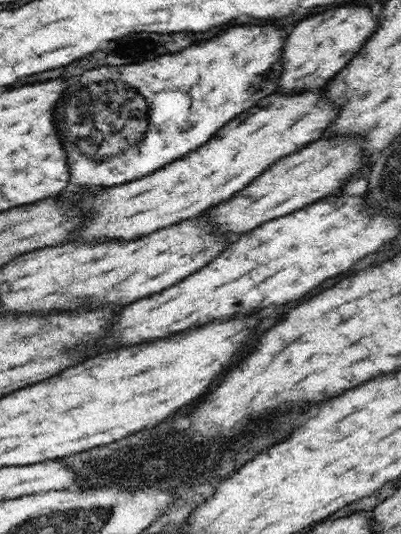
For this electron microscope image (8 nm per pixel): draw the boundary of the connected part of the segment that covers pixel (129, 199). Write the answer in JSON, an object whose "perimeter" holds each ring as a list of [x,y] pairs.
{"perimeter":[[[306,91],[300,95],[274,93],[274,95],[258,101],[258,105],[254,105],[254,109],[240,113],[234,121],[224,125],[206,145],[187,153],[174,163],[166,165],[164,169],[158,169],[150,177],[142,177],[142,179],[130,181],[126,185],[98,189],[94,193],[94,199],[92,199],[92,195],[86,195],[84,201],[90,203],[90,215],[88,215],[84,227],[78,233],[74,233],[74,239],[82,239],[82,241],[126,239],[126,241],[130,241],[130,239],[138,239],[148,233],[154,233],[162,227],[174,225],[178,221],[204,214],[208,207],[230,199],[234,193],[238,193],[240,189],[250,185],[250,181],[254,181],[258,175],[262,175],[278,159],[282,159],[290,153],[296,153],[300,149],[304,149],[308,143],[320,139],[322,133],[326,131],[326,127],[330,127],[336,117],[338,117],[338,107],[334,103],[330,103],[320,91],[310,91],[310,93]]]}

